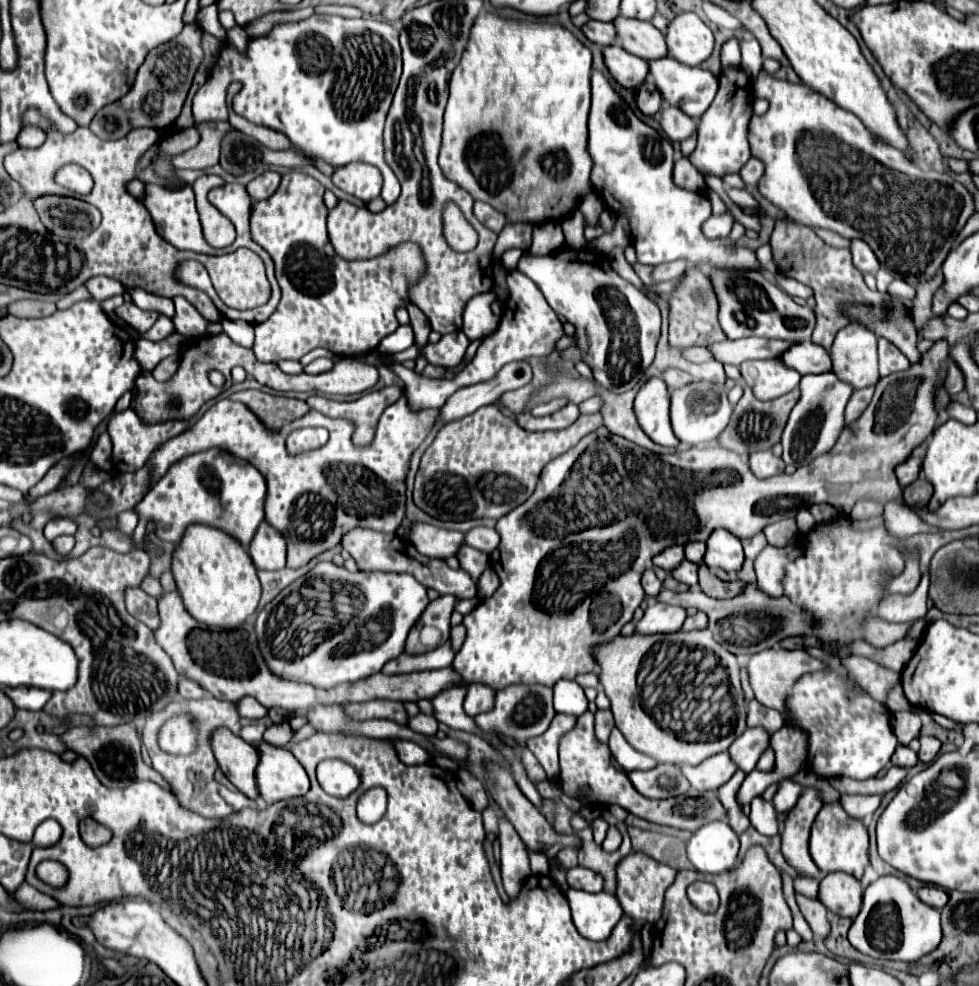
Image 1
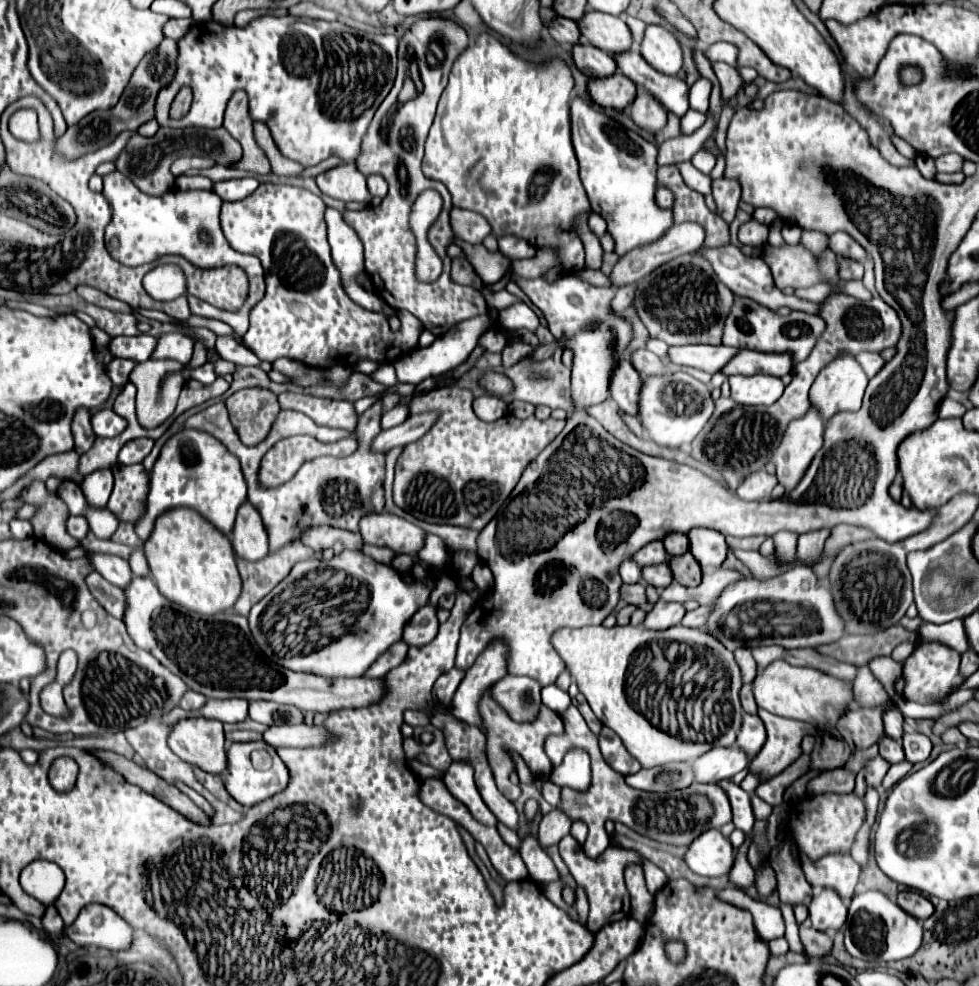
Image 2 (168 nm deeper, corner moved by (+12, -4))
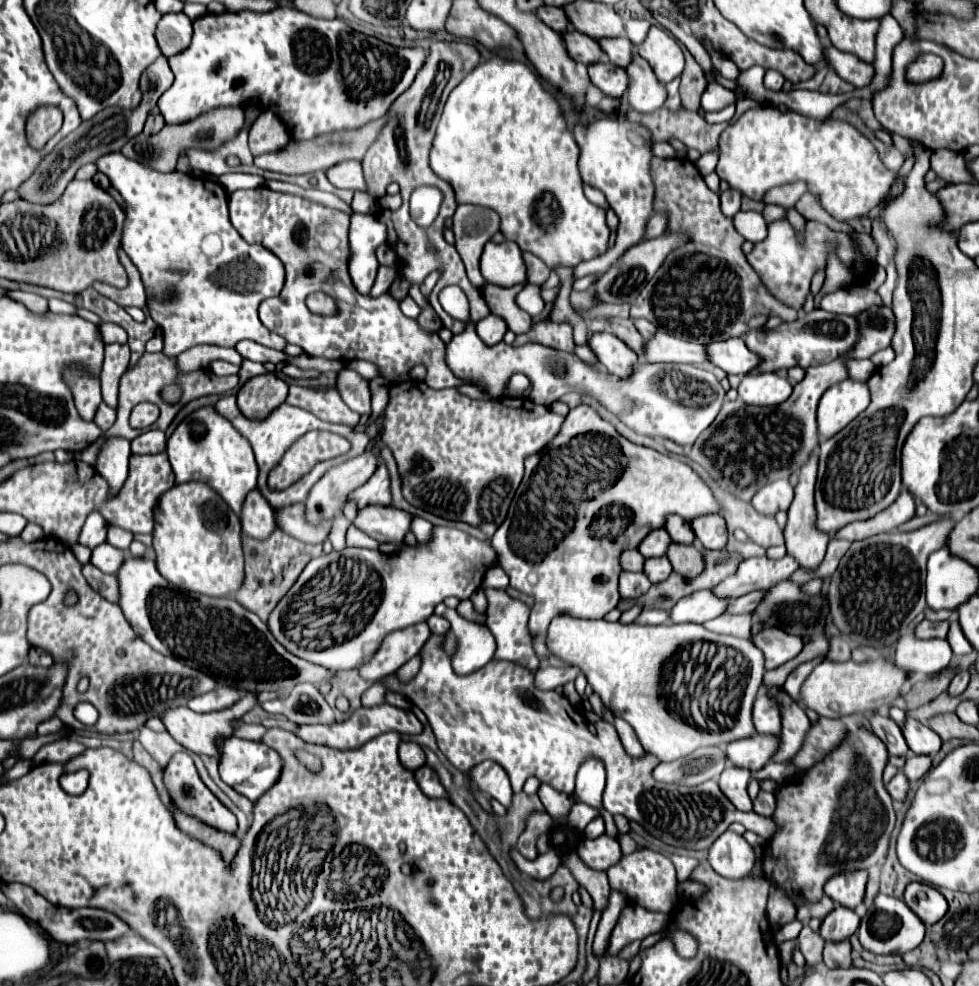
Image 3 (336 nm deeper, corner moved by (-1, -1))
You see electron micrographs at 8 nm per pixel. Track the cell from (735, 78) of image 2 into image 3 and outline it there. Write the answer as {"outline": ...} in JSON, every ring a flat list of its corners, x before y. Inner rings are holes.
{"outline":[[730,103,728,107,724,107,724,109,720,109,720,111,704,113,704,119,706,119,708,123,726,123,726,121,730,121,732,117,734,117,734,103]]}

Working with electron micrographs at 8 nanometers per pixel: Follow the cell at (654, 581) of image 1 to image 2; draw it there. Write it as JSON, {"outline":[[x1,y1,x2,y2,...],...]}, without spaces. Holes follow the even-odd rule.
{"outline":[[625,560,625,562,619,566,619,574,621,574,621,580,623,580,625,584,641,582,641,568,639,568,633,560]]}

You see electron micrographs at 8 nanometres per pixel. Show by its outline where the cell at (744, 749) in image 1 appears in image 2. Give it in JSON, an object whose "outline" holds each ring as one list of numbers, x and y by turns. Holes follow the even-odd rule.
{"outline":[[743,714,743,726,741,732,737,734,737,746,741,746,749,758,755,758,757,752,765,744,765,726,757,714]]}

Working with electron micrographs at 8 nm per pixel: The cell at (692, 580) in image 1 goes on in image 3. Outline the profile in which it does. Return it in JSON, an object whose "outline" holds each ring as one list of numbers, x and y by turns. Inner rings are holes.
{"outline":[[666,557,646,559,644,567,646,567,646,577,648,577,652,583,660,583,660,581,668,579,668,575,674,571,674,569,672,569,672,565,668,563,668,559,666,559]]}

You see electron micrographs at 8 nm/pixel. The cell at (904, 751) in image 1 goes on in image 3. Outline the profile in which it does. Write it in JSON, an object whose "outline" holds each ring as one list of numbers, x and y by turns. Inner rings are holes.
{"outline":[[874,713,870,717,870,725,872,725,872,731,880,737,880,741,886,745,888,753,890,755,898,755,898,757,906,757,910,753,910,747,900,731,900,727,890,719,890,717,884,717,884,715,878,715]]}

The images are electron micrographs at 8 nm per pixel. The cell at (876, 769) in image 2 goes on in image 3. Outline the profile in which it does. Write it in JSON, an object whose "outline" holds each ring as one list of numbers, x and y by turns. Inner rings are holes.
{"outline":[[898,771,898,773,892,777,892,781,886,785,886,789,888,789,888,793,890,793,892,799,904,801,904,797,906,797,906,793,908,793,908,779,904,777,902,771]]}

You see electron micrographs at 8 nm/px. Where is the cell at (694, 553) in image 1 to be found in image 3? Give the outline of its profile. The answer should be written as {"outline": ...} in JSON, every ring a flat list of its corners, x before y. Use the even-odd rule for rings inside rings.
{"outline":[[670,515,668,519,666,519,666,531,670,533,670,537,672,537,672,541,676,541,676,543,682,543,682,545,692,545,694,543,694,531,692,531,692,527,690,527,690,523,688,521,684,521,682,517,678,517,678,515]]}

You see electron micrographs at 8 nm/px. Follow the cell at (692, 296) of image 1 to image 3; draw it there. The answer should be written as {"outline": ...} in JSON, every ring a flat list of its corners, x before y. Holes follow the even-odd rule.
{"outline":[[652,159,652,177,656,185,656,211,668,211,668,231,686,231,692,235,692,243,684,245,678,251,672,251,662,267,656,271,656,275,646,283,644,291,640,291,638,299,634,301,630,309,632,319,648,319,654,323,660,331,668,331,670,335,676,335,684,341,696,341,702,345,714,343,714,341,726,341,730,337,742,337,754,327,762,327,764,321,772,315,782,317,784,321,794,321,798,317,798,311,780,303,774,299,760,277,752,271,744,251,742,243,744,237,736,231,734,221,724,217,720,211,720,199,718,193,712,193,696,165,688,159]]}

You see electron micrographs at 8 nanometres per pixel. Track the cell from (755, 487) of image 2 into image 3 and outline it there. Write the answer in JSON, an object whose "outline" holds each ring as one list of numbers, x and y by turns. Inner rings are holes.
{"outline":[[778,479,776,483,768,483,768,487,762,487,752,497,752,505,756,507,756,511,764,515,776,515,776,511,790,507,792,497,794,497,794,491,790,481]]}

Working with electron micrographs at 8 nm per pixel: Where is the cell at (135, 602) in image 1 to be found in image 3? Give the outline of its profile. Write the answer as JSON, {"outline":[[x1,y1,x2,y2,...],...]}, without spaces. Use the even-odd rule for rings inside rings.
{"outline":[[86,563,82,567,82,573,86,577,86,581,92,585,94,591,98,591,104,599,108,599,110,603,118,603,120,599,120,583,116,579,116,575,108,575,102,573,98,567,94,567,92,563]]}

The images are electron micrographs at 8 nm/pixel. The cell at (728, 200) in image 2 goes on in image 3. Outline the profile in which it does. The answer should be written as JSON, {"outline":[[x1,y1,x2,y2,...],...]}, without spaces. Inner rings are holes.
{"outline":[[728,189,728,191,720,193,720,203,722,203,722,213,726,217,734,217,740,211,742,193,738,189]]}

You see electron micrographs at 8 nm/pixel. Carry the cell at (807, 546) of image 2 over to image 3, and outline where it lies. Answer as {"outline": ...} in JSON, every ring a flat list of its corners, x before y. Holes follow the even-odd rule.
{"outline":[[812,453,810,459,804,463,804,467,800,467,798,485,794,487,794,501,788,509,788,523,786,523,786,529,784,529,788,553,800,563,800,567,808,567,808,569,818,567,818,563,826,555,826,547,828,547,828,541,830,541,828,533,822,533,814,527,814,519,816,519,816,509,814,509,816,469,818,469,818,453]]}

